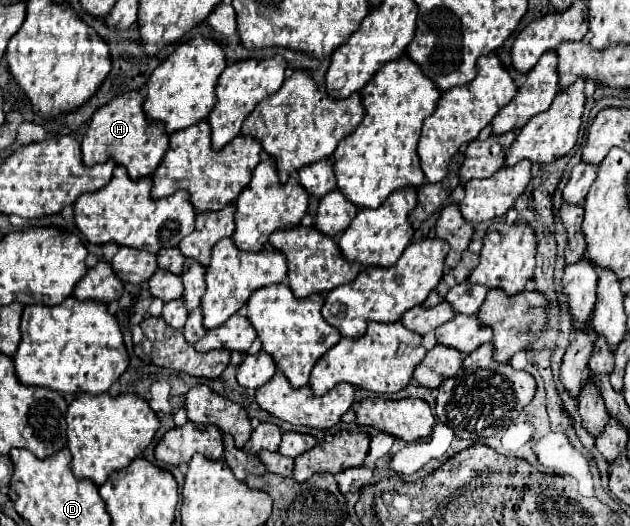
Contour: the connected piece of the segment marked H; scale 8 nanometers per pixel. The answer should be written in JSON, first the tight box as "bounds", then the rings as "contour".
{"bounds":[82,92,168,180],"contour":[[[124,92],[106,106],[102,106],[90,120],[90,126],[82,140],[82,162],[84,166],[102,164],[114,160],[118,166],[128,170],[132,180],[152,176],[154,168],[160,166],[164,152],[168,150],[168,134],[160,124],[152,124],[142,110],[144,98],[140,92]]]}

